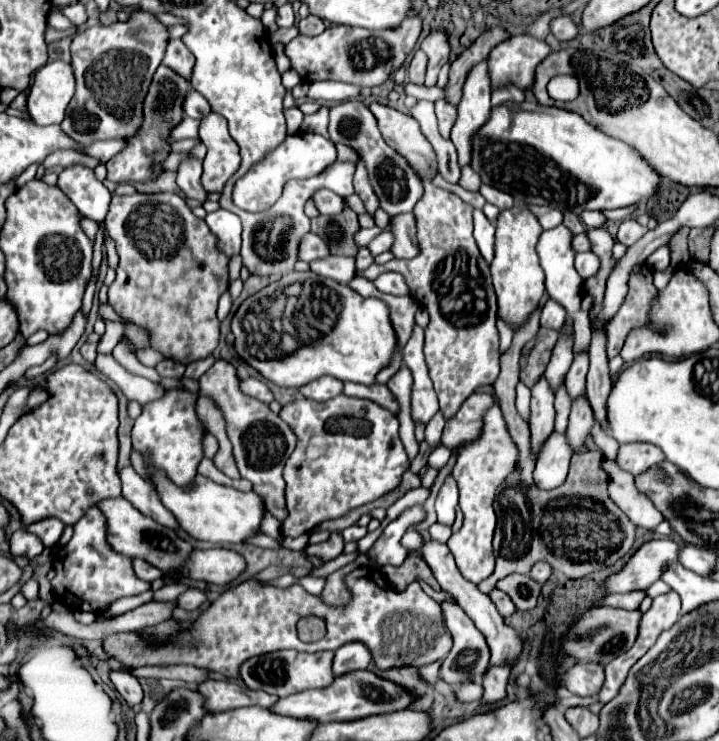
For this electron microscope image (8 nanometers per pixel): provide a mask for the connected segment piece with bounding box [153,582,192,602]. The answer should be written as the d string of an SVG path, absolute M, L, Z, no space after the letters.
M174 582L173 584L166 585L161 589L157 590L157 592L154 593L153 600L164 602L173 601L188 588L192 587L183 585L179 582Z

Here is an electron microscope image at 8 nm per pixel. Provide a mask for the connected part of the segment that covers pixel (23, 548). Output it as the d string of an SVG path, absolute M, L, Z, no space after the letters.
M17 530L11 536L11 554L13 556L25 556L25 558L35 558L37 554L41 554L43 544L39 542L39 538L35 538L35 534L27 532L27 530Z

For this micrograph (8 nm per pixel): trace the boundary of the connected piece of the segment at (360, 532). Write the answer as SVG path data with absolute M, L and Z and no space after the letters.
M353 524L353 526L349 526L349 528L345 528L345 530L341 532L341 536L343 536L345 542L359 540L359 538L363 538L365 534L367 534L367 528L361 528L361 526L357 526L357 524Z

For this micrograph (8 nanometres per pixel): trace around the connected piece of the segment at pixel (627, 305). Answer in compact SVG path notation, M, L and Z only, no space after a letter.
M641 262L631 270L629 276L629 292L617 310L615 316L611 316L605 326L605 338L607 338L607 358L615 358L627 334L635 326L643 326L647 322L647 306L651 304L651 298L655 298L657 290L651 280L651 268Z

